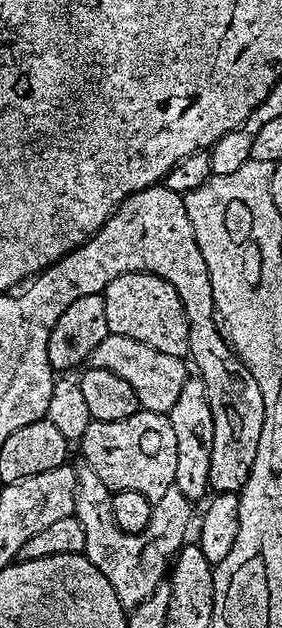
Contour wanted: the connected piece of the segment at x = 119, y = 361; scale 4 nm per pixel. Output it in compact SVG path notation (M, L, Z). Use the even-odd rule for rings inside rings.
M111 334L102 338L98 346L94 346L90 357L91 367L110 370L128 384L135 403L145 412L159 412L166 414L178 400L178 394L186 386L184 381L185 361L178 356L162 354L142 342L134 342L132 338L125 336L113 336Z

